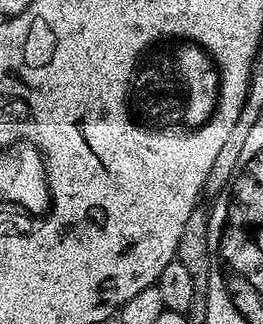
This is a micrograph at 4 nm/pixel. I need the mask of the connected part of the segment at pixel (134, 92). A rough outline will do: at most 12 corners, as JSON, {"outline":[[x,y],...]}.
{"outline":[[163,36],[138,50],[123,90],[126,118],[164,139],[195,135],[188,100],[168,80],[195,38]]}

